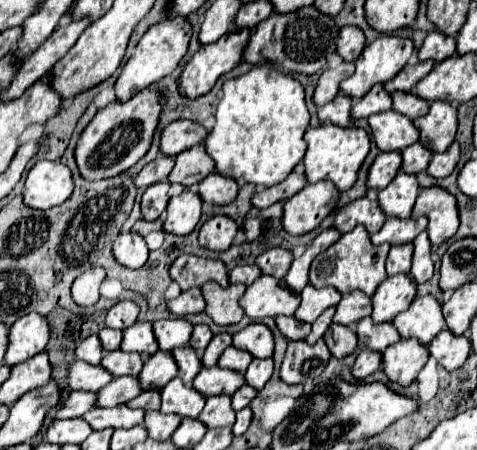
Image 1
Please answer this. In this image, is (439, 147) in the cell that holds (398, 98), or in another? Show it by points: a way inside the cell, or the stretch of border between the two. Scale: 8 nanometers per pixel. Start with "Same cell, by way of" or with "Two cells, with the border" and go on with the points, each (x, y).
Two cells, with the border (413, 122), (414, 120), (418, 120), (418, 118), (427, 115), (430, 109), (430, 104)

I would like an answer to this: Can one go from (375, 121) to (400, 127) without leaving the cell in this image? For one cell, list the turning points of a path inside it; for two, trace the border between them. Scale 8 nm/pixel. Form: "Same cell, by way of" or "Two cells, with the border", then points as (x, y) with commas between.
Same cell, by way of (388, 128)

